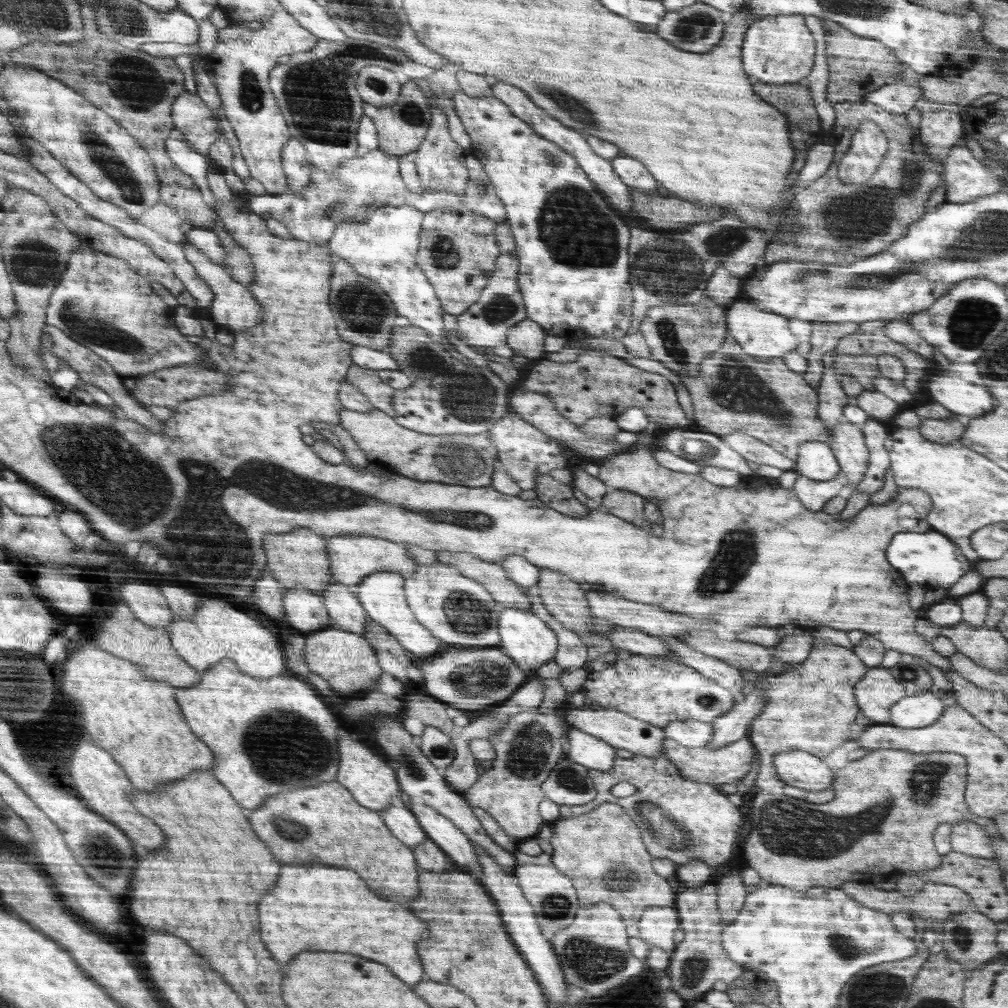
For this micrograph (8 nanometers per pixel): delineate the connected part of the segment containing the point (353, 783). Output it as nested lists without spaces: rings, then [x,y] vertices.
[[[338,734],[338,752],[340,753],[340,762],[335,780],[342,786],[347,787],[351,794],[364,806],[372,811],[388,810],[392,806],[394,796],[400,792],[394,770],[382,762],[368,746],[362,742],[354,742],[348,734]]]

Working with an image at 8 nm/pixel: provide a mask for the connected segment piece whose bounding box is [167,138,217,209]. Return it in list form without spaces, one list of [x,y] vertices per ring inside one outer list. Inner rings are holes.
[[[176,138],[167,140],[167,149],[172,160],[184,172],[194,177],[194,183],[198,186],[198,189],[202,190],[204,200],[208,202],[208,206],[215,209],[217,204],[216,196],[211,190],[208,176],[206,175],[208,174],[208,159],[196,152],[186,141],[177,140]]]

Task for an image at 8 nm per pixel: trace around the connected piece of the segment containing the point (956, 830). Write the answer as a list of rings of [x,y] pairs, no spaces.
[[[960,822],[954,825],[950,833],[950,842],[953,852],[997,861],[997,854],[990,846],[990,838],[974,822]]]

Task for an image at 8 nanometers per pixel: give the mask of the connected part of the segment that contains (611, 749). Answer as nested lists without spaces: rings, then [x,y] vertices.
[[[568,729],[568,756],[582,766],[599,771],[610,770],[614,764],[616,748],[604,740],[578,729]]]

